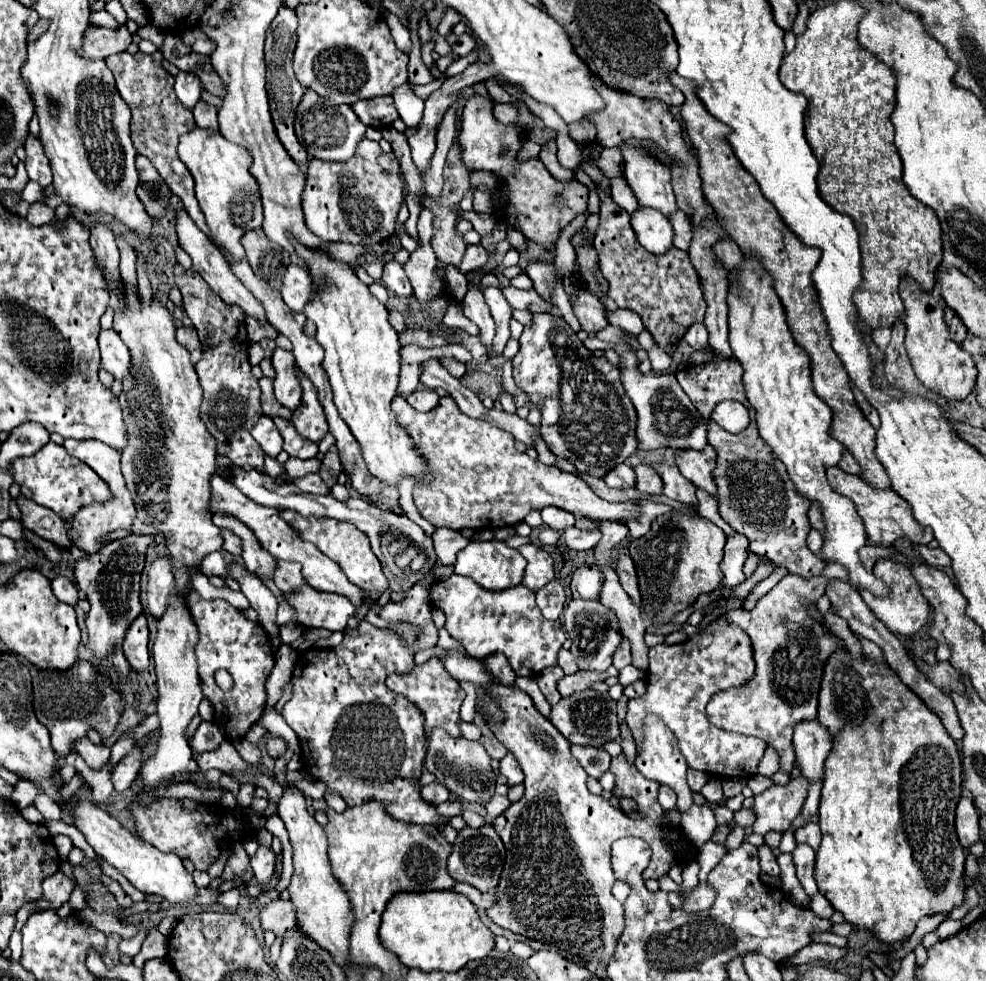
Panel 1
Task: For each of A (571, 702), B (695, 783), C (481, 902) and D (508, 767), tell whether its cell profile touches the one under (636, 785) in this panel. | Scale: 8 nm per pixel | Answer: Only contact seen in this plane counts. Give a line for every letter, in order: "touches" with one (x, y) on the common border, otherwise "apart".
A: touches (559, 731)
B: apart
C: touches (496, 900)
D: touches (519, 764)

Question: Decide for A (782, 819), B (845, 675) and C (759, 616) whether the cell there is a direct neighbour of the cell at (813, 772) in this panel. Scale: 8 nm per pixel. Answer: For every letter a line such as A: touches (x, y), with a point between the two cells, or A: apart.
A: touches (805, 779)
B: touches (831, 747)
C: touches (792, 736)

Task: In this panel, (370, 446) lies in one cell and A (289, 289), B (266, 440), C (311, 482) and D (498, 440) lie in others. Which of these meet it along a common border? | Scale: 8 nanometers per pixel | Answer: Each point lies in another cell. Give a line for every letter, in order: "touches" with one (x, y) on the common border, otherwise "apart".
A: touches (314, 285)
B: apart
C: apart
D: touches (408, 435)

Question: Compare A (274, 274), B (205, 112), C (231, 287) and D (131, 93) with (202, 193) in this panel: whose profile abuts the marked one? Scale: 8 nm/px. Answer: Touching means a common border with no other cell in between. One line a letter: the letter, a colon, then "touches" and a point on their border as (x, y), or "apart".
A: touches (241, 238)
B: touches (206, 127)
C: touches (215, 243)
D: touches (193, 181)

